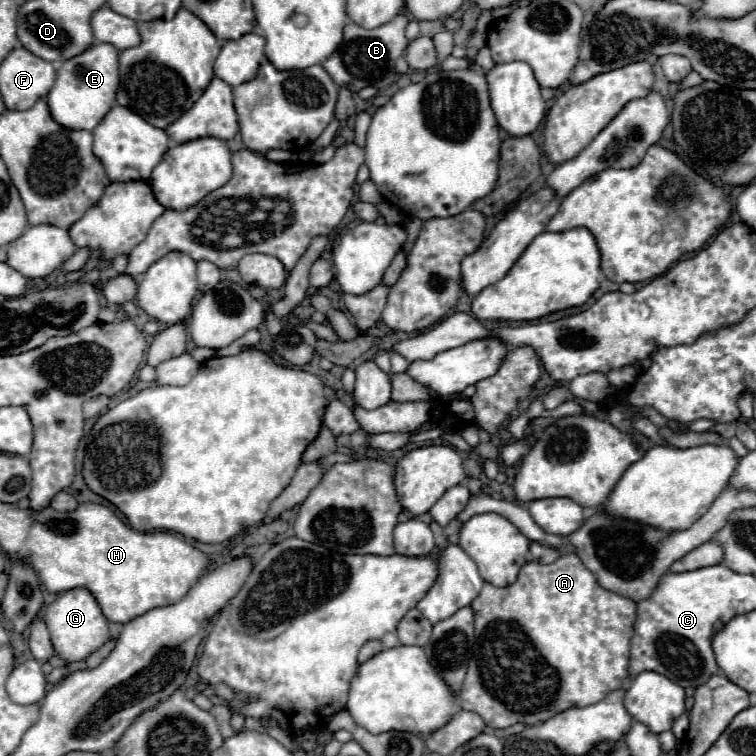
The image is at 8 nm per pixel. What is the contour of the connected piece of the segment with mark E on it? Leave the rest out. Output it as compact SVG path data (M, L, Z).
M93 44L85 54L65 60L57 70L57 80L47 94L49 110L55 122L71 130L93 130L103 116L113 108L119 88L119 64L117 48L111 44Z

